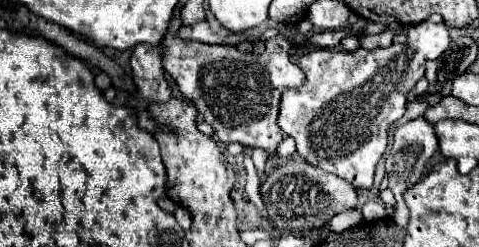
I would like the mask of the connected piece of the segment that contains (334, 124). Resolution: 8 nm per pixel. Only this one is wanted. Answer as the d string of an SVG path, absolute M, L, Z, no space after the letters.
M431 20L415 26L405 26L403 34L409 36L407 44L391 44L389 48L357 48L355 52L317 48L301 54L297 58L297 64L305 70L305 86L285 90L285 94L281 96L279 126L287 136L297 142L297 152L309 164L315 164L325 172L337 174L339 178L351 182L355 188L371 188L375 166L387 148L389 126L405 114L407 92L417 84L419 78L425 76L425 62L439 58L451 42L445 24L435 24Z

